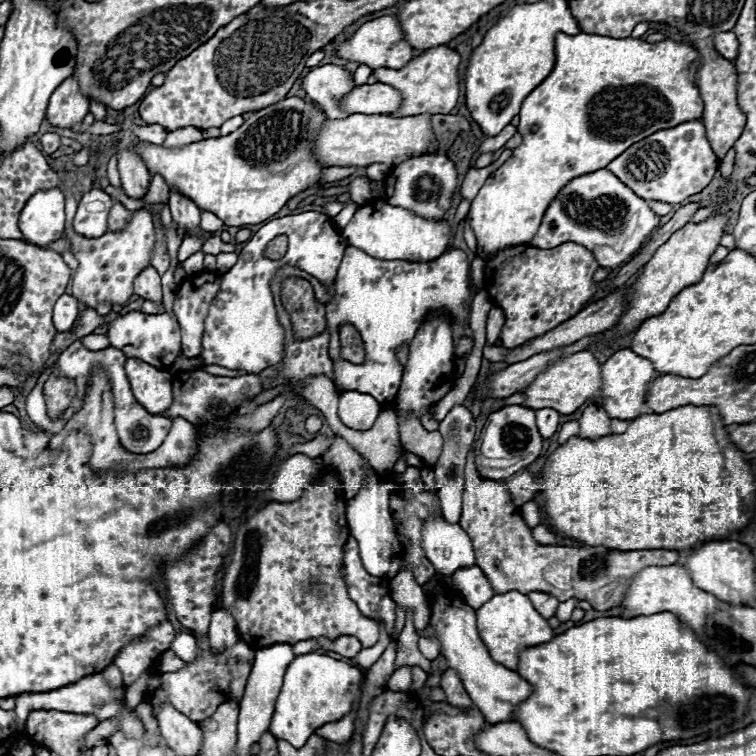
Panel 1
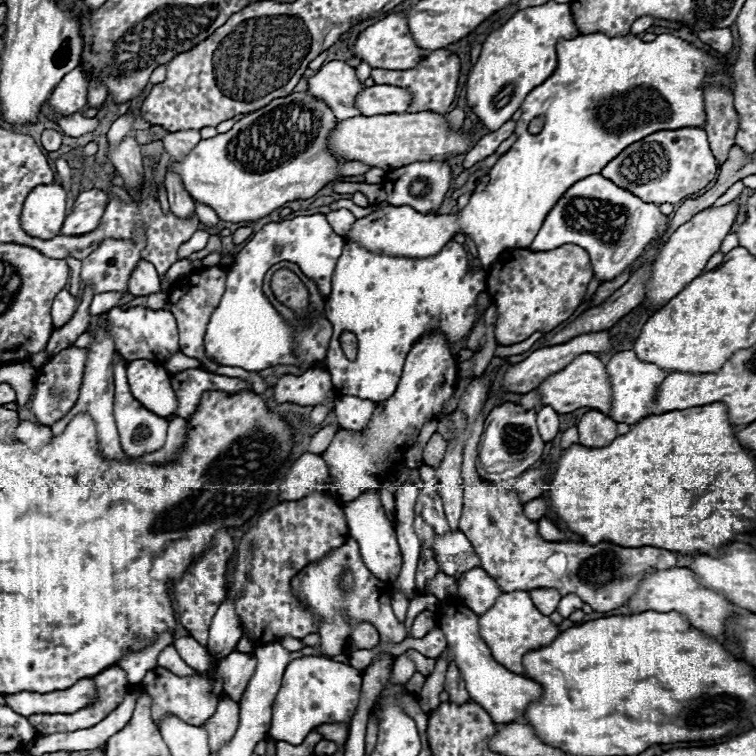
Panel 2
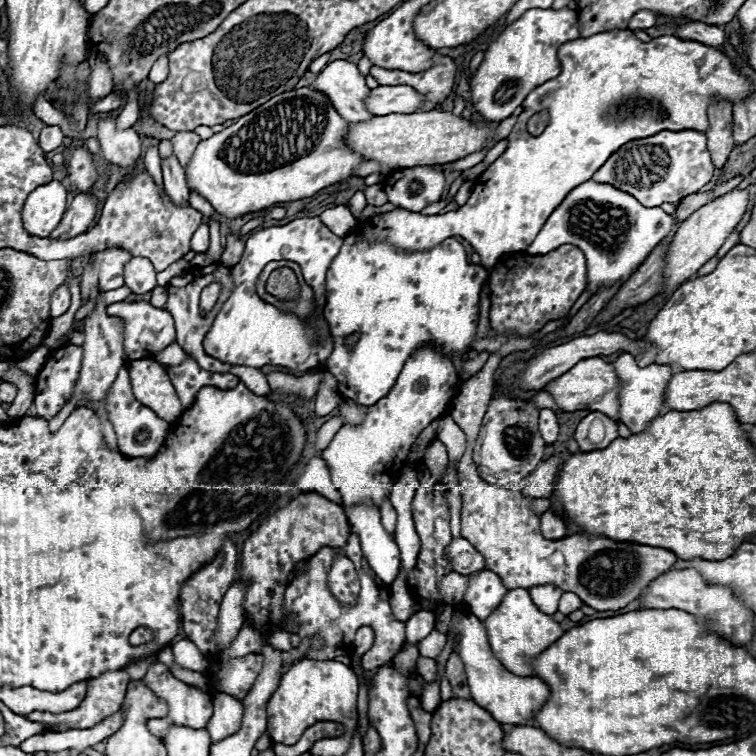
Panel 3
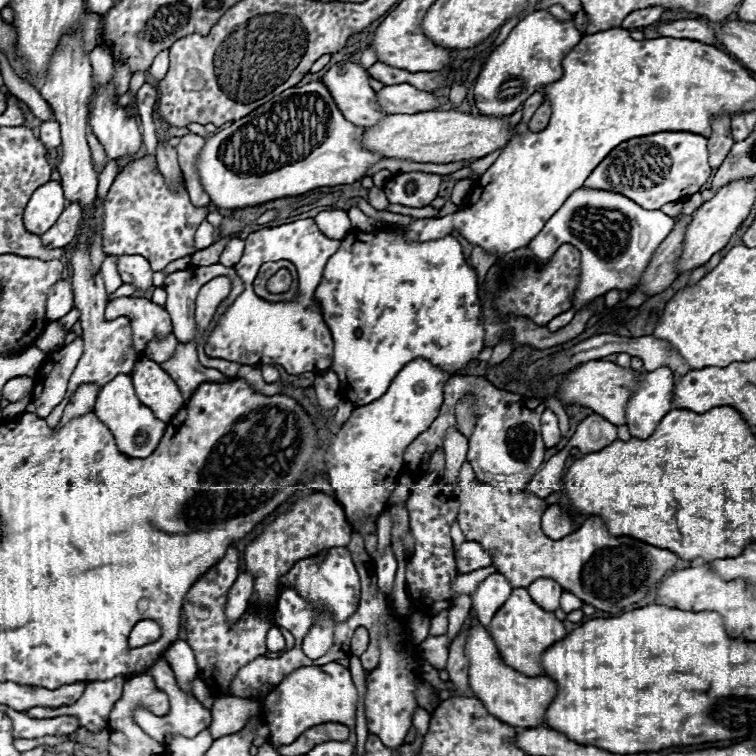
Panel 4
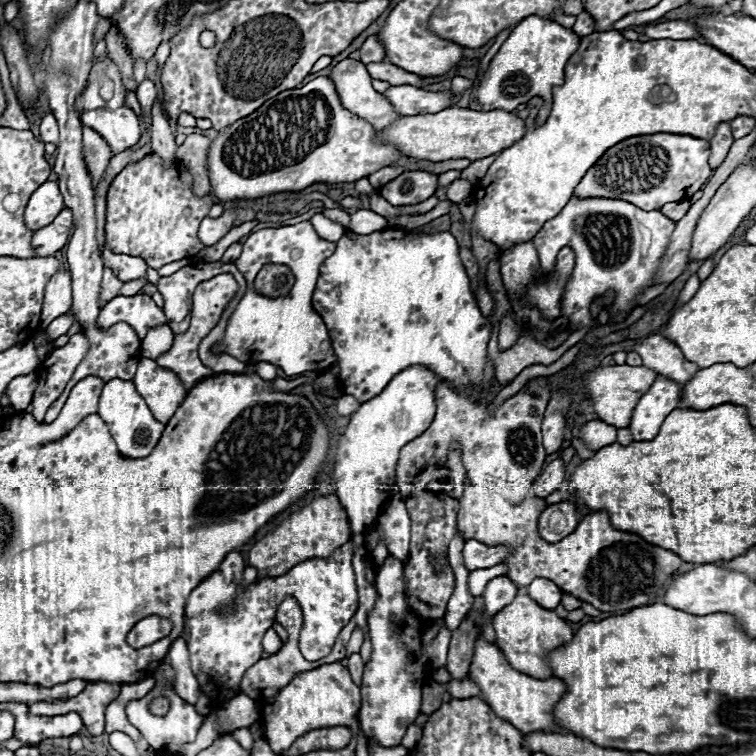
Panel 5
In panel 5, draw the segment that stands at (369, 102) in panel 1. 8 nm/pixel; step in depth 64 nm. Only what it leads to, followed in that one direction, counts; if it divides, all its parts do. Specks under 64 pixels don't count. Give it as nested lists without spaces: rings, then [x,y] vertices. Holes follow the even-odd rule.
[[[390,86],[384,96],[394,104],[396,112],[402,112],[404,116],[416,116],[416,114],[434,114],[442,112],[452,106],[452,94],[450,92],[428,92],[416,86]]]

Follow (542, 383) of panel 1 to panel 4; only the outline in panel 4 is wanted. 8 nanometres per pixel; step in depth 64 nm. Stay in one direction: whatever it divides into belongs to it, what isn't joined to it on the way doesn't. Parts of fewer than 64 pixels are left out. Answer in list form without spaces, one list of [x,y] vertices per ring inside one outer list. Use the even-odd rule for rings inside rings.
[[[590,360],[584,366],[580,366],[576,372],[572,372],[558,386],[558,396],[564,404],[588,406],[596,414],[606,418],[608,422],[622,426],[622,424],[626,424],[626,406],[628,406],[638,382],[640,382],[640,374],[644,374],[644,370],[630,370],[630,368],[620,368],[614,362]]]

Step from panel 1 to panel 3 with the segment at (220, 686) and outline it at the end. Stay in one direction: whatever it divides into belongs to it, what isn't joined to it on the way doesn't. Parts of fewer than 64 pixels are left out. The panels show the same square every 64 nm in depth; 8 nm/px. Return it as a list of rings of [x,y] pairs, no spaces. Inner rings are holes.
[[[154,662],[154,664],[148,668],[144,680],[146,680],[146,684],[150,684],[150,688],[152,688],[158,696],[162,696],[162,698],[168,702],[168,708],[170,708],[170,712],[168,712],[166,718],[148,718],[148,720],[146,720],[146,726],[148,726],[148,730],[150,730],[154,736],[164,738],[164,736],[168,734],[170,726],[186,726],[186,728],[190,728],[190,730],[206,728],[208,720],[212,718],[212,696],[208,696],[208,694],[204,694],[202,690],[196,690],[196,688],[184,684],[182,680],[174,678],[174,674],[172,674],[172,672],[168,670],[168,666],[162,664],[162,662]]]

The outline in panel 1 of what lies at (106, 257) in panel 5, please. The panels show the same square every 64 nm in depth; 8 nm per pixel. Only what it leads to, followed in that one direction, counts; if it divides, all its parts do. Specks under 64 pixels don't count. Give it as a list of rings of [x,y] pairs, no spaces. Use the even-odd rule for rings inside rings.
[[[146,266],[134,280],[134,294],[142,296],[144,300],[162,300],[162,286],[160,286],[160,276],[152,266]]]

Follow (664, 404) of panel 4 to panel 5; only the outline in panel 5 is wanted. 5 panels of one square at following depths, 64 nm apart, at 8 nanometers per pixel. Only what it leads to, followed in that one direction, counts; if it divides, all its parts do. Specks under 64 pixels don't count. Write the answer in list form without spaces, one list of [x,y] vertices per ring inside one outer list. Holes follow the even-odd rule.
[[[658,376],[656,382],[652,384],[650,392],[646,392],[640,402],[636,404],[632,412],[632,422],[630,422],[630,432],[636,442],[642,440],[652,440],[664,418],[676,410],[682,402],[682,388],[674,380],[666,380],[664,376]]]

